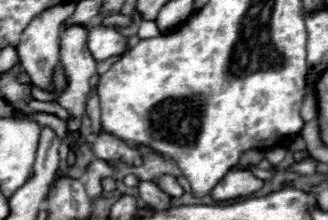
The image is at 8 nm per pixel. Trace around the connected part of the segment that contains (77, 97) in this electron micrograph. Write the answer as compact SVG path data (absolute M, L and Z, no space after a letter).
M72 24L68 26L64 32L62 32L62 38L60 38L60 62L66 70L66 80L68 80L68 86L64 90L64 94L56 96L54 94L48 93L36 86L34 86L25 72L21 72L18 80L31 89L31 93L34 98L43 102L60 102L60 106L64 106L68 112L70 112L70 120L68 120L68 130L72 132L72 136L76 138L78 136L78 130L80 130L80 116L86 112L86 94L90 90L88 86L88 80L90 76L96 72L96 66L98 62L92 58L90 50L88 50L88 26L80 26L80 24Z

